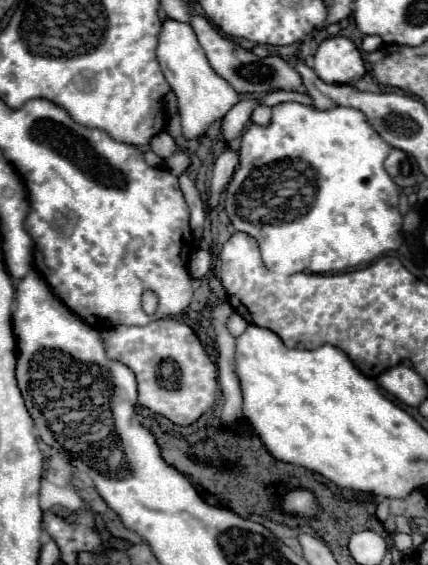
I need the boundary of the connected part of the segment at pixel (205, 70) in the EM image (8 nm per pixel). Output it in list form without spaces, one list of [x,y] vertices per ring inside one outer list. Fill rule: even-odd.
[[[166,19],[160,31],[160,43],[156,49],[164,79],[168,81],[170,89],[178,97],[178,113],[180,113],[180,123],[182,123],[182,135],[184,139],[200,139],[206,135],[208,127],[224,117],[230,107],[234,107],[240,101],[240,95],[234,91],[234,87],[220,77],[208,63],[204,49],[200,47],[196,33],[188,23],[172,21]]]

